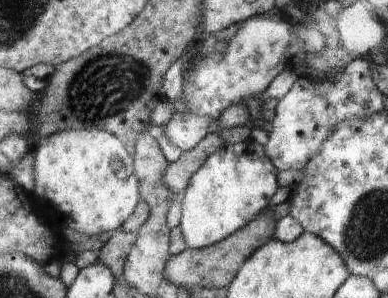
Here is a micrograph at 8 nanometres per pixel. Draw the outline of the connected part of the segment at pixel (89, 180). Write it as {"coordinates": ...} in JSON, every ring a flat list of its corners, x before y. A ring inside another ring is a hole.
{"coordinates":[[99,128,91,129,66,129,62,132,55,132,53,136,49,136,40,145,33,146,34,151,34,190,32,191,34,196,35,205,40,211,42,209,48,209,49,213,57,213,64,217,65,225,79,233,85,233,85,235,97,235,103,233,104,231,114,231,121,228,121,225,129,219,129,215,133,215,135,208,138,207,137,203,139,201,139,190,141,185,137,185,136,173,133,173,133,157,129,155,129,150,126,145,119,139,115,134,108,132,107,130,102,130]]}

